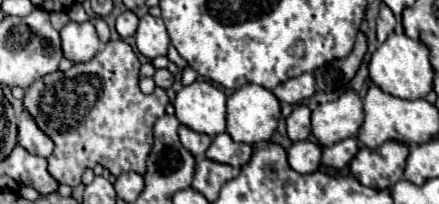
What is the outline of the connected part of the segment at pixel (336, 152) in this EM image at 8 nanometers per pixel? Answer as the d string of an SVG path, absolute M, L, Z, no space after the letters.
M344 139L332 147L322 147L322 165L342 169L352 161L356 151L358 151L358 143L354 139Z

